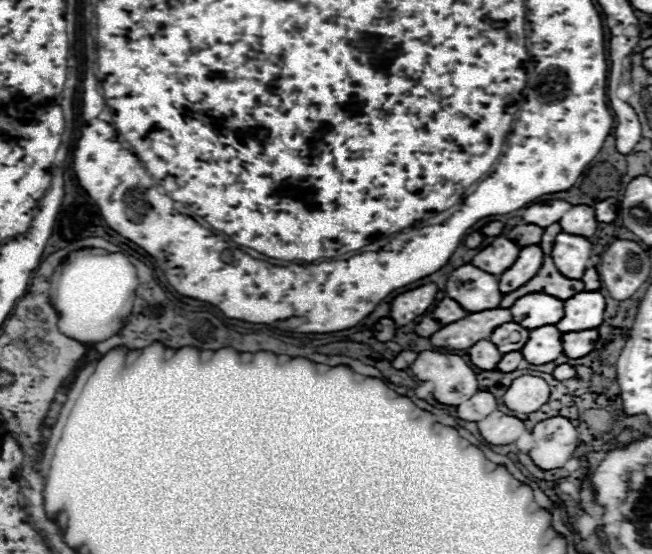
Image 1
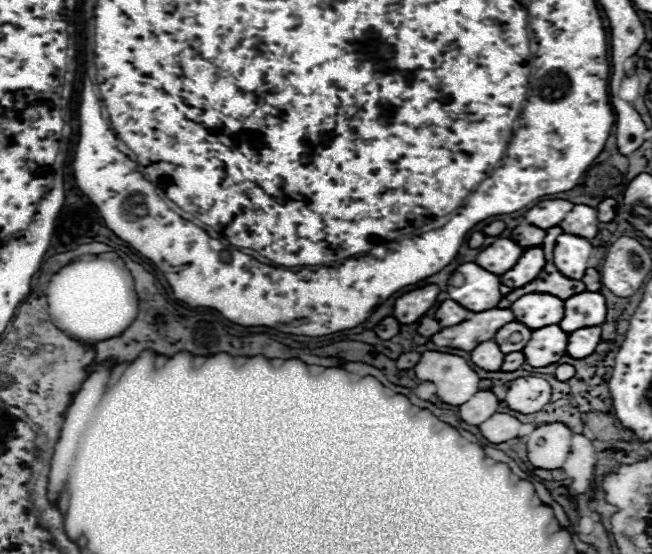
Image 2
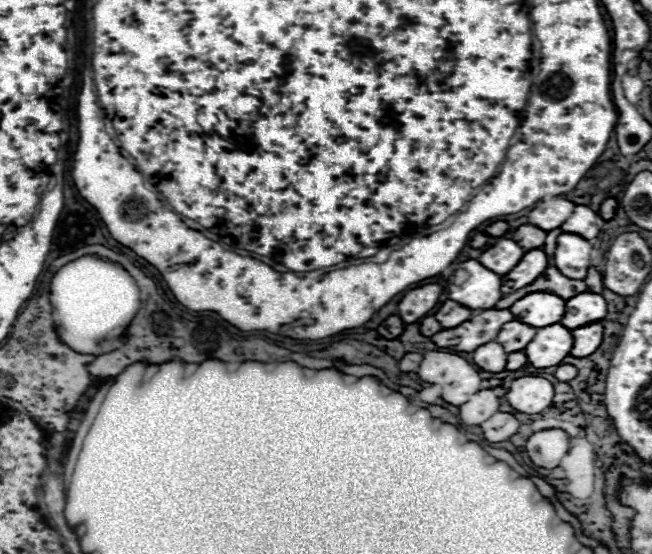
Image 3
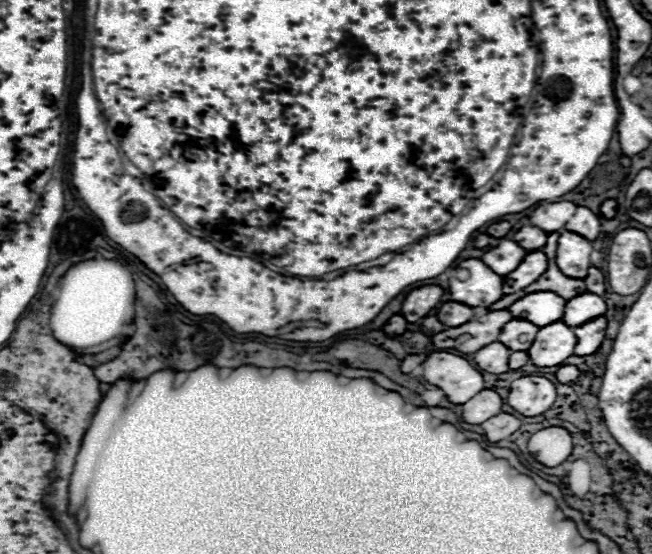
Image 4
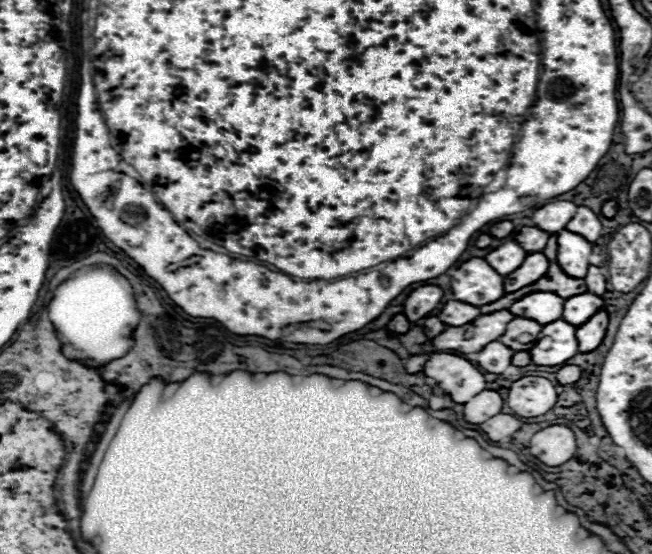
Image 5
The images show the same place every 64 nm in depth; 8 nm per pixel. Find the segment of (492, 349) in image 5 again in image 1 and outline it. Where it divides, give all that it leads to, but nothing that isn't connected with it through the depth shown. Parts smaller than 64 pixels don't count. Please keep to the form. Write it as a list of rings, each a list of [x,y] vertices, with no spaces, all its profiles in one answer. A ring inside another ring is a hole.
[[[480,340],[472,348],[468,348],[468,356],[474,366],[482,370],[494,370],[502,354],[496,350],[496,346],[490,340]]]

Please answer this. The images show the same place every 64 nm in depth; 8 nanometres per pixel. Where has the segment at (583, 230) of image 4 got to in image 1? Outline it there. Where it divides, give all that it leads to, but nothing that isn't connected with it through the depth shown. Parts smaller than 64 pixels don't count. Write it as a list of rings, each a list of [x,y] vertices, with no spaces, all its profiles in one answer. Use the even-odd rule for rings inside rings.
[[[572,206],[560,218],[560,224],[562,224],[564,232],[586,236],[586,238],[590,238],[596,232],[596,228],[598,228],[598,220],[594,216],[594,208],[590,208],[590,206]]]

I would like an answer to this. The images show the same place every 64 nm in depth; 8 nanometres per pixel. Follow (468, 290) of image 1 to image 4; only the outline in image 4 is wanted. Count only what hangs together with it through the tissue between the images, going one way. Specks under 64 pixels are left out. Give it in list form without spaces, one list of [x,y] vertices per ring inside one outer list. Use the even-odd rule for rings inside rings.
[[[470,258],[458,264],[458,268],[468,270],[468,280],[450,278],[450,296],[456,302],[468,304],[472,308],[488,308],[502,298],[502,276],[492,272],[482,260]]]

